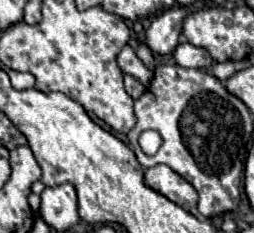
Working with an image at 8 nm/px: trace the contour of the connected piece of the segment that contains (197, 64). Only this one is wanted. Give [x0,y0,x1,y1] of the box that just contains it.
[174,42,212,68]

